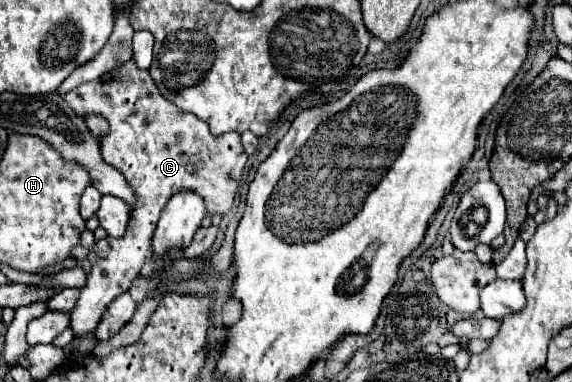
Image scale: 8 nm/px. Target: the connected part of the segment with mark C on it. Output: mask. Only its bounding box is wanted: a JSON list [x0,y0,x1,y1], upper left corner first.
[64,60,248,336]

